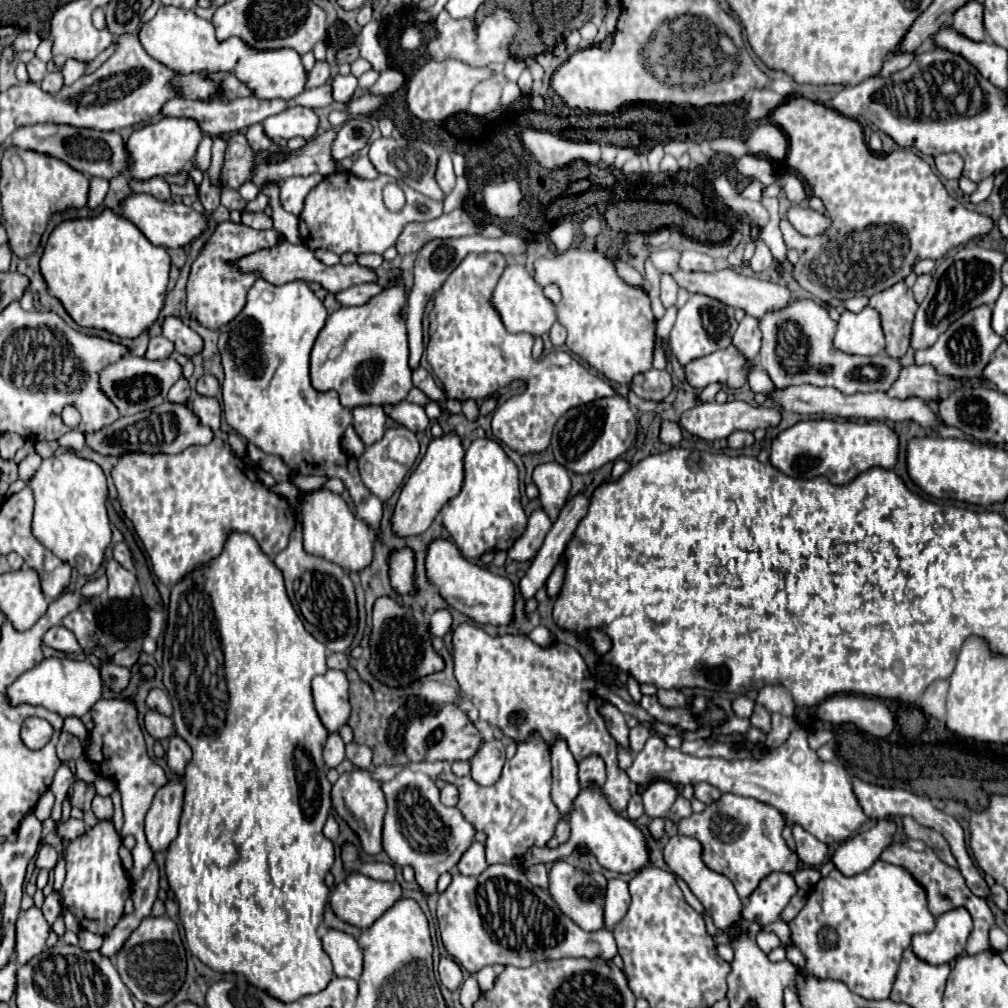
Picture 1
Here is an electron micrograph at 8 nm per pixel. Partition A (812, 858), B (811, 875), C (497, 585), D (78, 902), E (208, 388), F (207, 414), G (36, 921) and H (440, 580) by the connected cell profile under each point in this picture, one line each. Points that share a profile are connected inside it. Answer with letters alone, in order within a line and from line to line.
A
B
C H
D
E
F
G

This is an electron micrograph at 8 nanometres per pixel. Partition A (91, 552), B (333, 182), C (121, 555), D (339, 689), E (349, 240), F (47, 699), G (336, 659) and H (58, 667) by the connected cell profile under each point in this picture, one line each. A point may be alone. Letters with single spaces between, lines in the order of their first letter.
A
B E
C
D
F H
G

